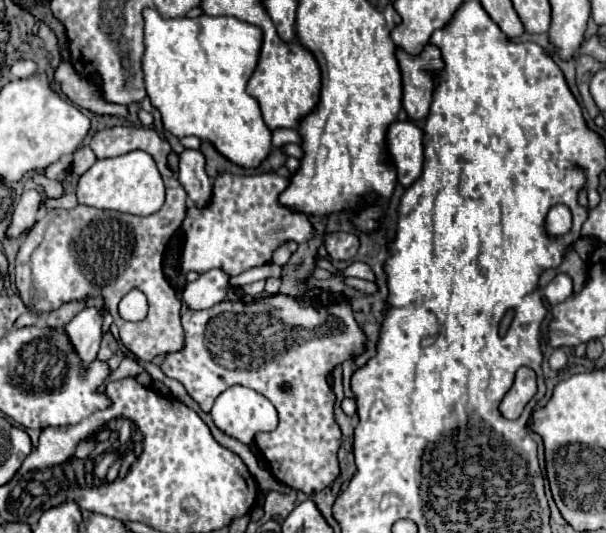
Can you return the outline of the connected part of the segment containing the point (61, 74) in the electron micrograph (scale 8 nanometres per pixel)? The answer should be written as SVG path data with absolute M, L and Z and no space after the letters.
M62 61L56 67L54 81L60 85L60 91L82 109L88 109L92 113L102 113L102 115L116 115L116 117L126 115L124 105L102 101L100 91L94 85L90 85L84 77L80 77L68 61Z

